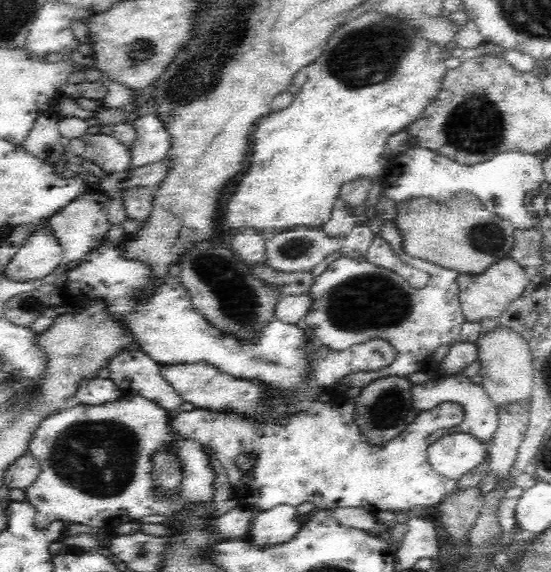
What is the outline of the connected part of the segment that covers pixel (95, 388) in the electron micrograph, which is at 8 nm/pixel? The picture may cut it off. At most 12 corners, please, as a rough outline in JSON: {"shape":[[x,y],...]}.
{"shape":[[110,378],[81,383],[73,402],[101,406],[123,391]]}

